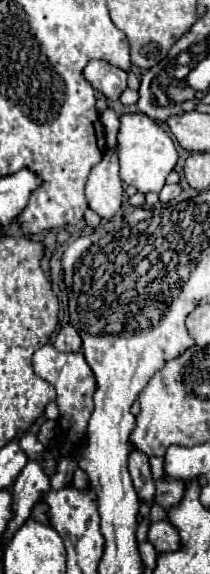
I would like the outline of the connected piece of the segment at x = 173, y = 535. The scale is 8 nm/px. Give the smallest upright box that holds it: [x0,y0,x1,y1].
[149,520,181,552]

